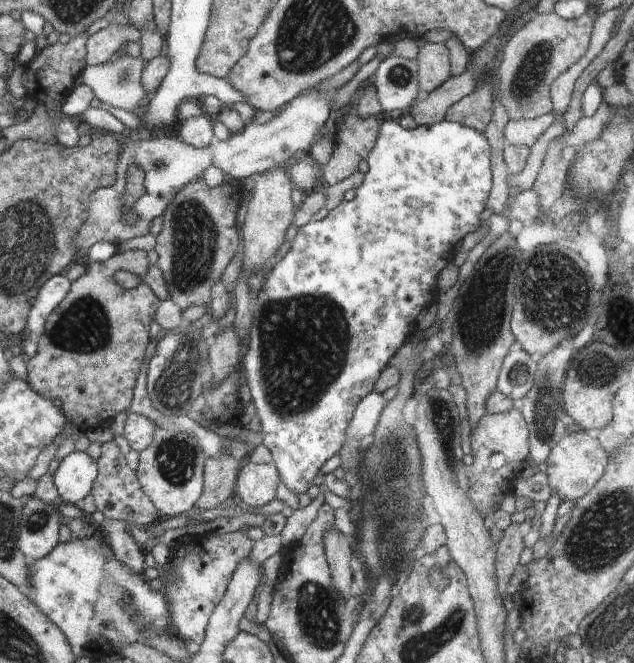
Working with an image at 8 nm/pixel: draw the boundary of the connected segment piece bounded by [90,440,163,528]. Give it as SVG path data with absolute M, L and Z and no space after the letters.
M115 441L105 442L101 450L102 454L96 460L98 476L90 492L97 510L100 510L106 519L121 520L126 524L133 522L145 528L162 520L162 515L142 490L135 472L128 466L125 455L122 454Z

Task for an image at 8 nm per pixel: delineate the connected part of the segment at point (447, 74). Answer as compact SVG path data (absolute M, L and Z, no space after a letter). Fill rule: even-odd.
M426 43L417 56L419 87L432 92L451 77L449 50L444 43Z

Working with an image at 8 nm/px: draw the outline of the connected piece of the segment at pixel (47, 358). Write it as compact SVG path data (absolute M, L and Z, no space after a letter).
M140 249L118 250L106 262L90 264L85 274L71 282L66 297L48 316L44 333L38 340L37 352L26 364L29 385L48 400L60 400L67 420L83 432L109 425L116 414L128 410L132 402L140 365L144 355L148 354L147 346L151 341L149 328L155 320L160 300L146 283L124 289L114 281L114 274L118 270L128 270L143 278L150 266L146 254Z

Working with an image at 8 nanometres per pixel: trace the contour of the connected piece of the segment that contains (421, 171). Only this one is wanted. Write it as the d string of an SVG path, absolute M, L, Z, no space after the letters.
M386 119L382 121L379 126L378 138L376 139L375 145L365 158L368 161L369 169L364 175L362 184L355 190L355 198L351 201L343 200L338 206L336 206L336 208L334 208L334 210L329 211L328 215L324 219L319 221L310 221L308 224L301 226L298 233L293 238L291 248L287 252L286 256L284 256L279 263L276 263L273 269L266 274L263 284L264 288L262 288L262 290L258 292L258 296L256 296L253 319L251 320L251 327L249 330L248 352L246 352L246 355L242 356L240 367L242 368L243 381L248 385L251 400L254 402L254 406L256 408L255 414L257 414L258 418L260 418L263 445L271 452L273 463L277 466L281 481L286 485L286 487L288 487L288 490L291 490L295 494L306 492L306 490L308 490L310 480L312 480L312 478L320 472L320 468L324 466L324 462L326 462L326 460L330 460L334 454L339 454L342 446L345 445L346 428L348 428L348 424L350 424L352 414L354 414L354 410L356 410L356 405L360 402L360 400L362 400L362 398L368 396L368 394L375 389L375 382L379 379L379 374L387 366L388 360L390 360L390 358L398 352L400 346L408 342L410 336L412 336L417 330L416 316L418 316L424 308L427 308L433 304L434 301L436 301L436 297L438 295L438 275L442 272L442 270L444 270L444 268L446 268L446 266L448 266L448 264L452 262L452 260L454 260L457 246L456 243L462 241L464 236L466 236L469 232L476 232L476 230L481 227L482 220L485 217L484 210L486 208L486 200L488 200L490 188L492 188L492 171L490 171L490 166L492 166L492 164L490 163L490 150L490 146L488 145L488 141L486 140L484 134L458 123L442 121L435 125L427 127L418 126L414 130L407 130L400 126L399 120L392 121Z

